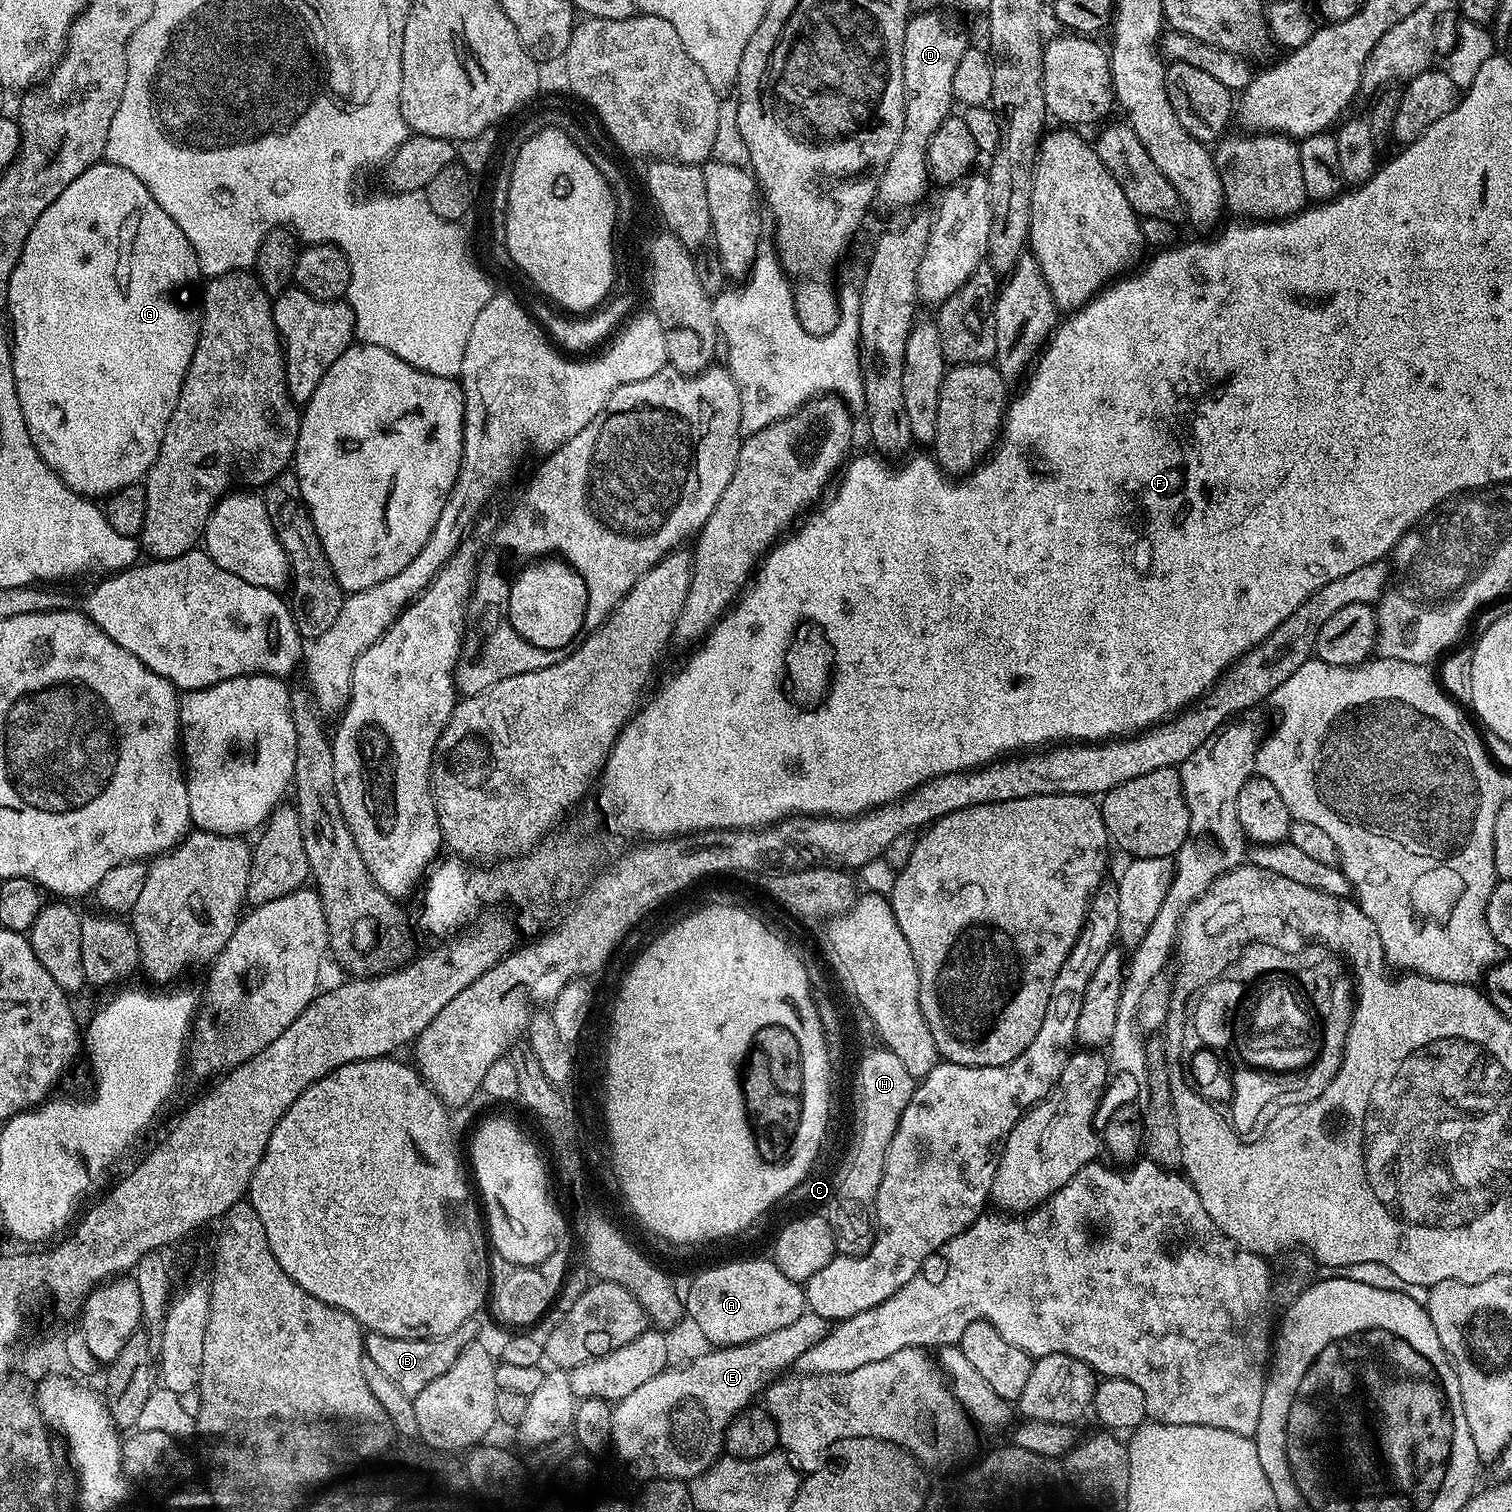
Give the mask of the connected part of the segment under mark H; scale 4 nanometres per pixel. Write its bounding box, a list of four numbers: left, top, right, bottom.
[835,1046,917,1256]

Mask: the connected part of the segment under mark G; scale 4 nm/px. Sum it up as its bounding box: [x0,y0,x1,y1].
[6,162,201,498]

